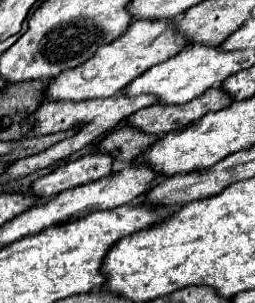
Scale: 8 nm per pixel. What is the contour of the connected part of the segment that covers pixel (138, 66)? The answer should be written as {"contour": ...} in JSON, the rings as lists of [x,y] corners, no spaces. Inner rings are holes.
{"contour":[[[132,21],[122,37],[102,45],[88,61],[80,63],[78,67],[66,69],[54,77],[44,91],[44,101],[86,101],[112,97],[132,79],[174,57],[180,49],[184,47],[180,47],[180,39],[172,35],[172,21]]]}

